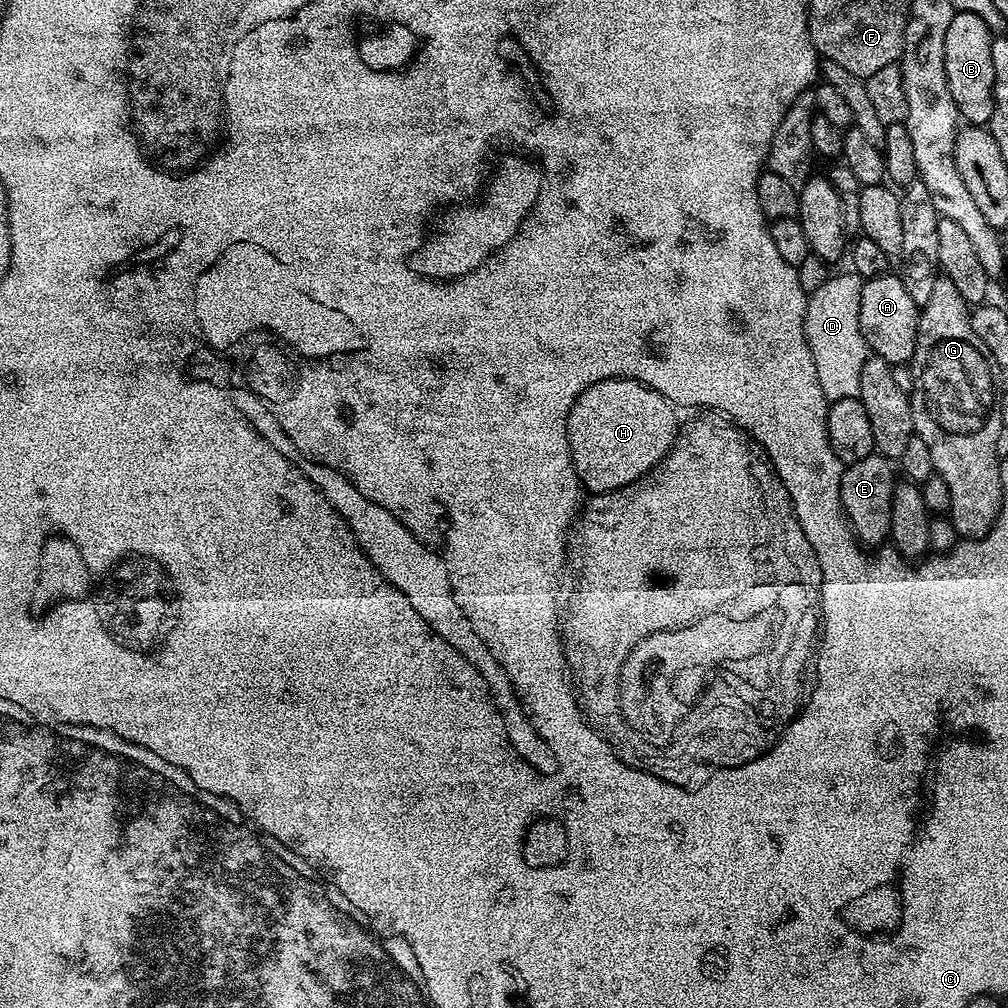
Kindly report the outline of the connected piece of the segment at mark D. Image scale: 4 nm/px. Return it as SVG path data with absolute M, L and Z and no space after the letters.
M821 256L802 258L797 267L798 282L809 293L804 315L804 337L814 358L814 370L818 370L818 386L828 401L857 398L862 366L866 364L870 349L860 329L862 286L865 280L857 272L845 270L828 280L828 268Z

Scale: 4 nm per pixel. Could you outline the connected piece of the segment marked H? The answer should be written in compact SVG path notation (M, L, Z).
M598 380L583 389L566 422L572 465L583 491L613 492L645 476L672 449L678 431L675 410L669 397L643 380Z

